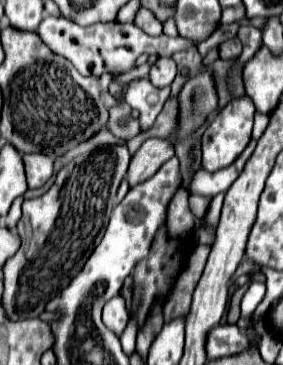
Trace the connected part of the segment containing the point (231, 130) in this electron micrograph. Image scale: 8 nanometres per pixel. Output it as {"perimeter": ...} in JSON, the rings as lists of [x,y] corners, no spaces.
{"perimeter":[[[249,97],[233,99],[219,111],[219,115],[211,121],[211,125],[205,129],[205,133],[201,137],[201,141],[203,141],[203,169],[205,171],[215,173],[215,171],[231,165],[241,155],[241,151],[247,147],[247,143],[251,139],[253,113],[255,113],[255,105]]]}

